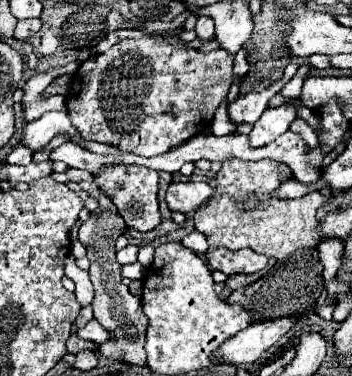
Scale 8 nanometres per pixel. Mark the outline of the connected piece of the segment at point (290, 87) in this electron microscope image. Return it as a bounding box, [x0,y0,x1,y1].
[279,66,311,98]

